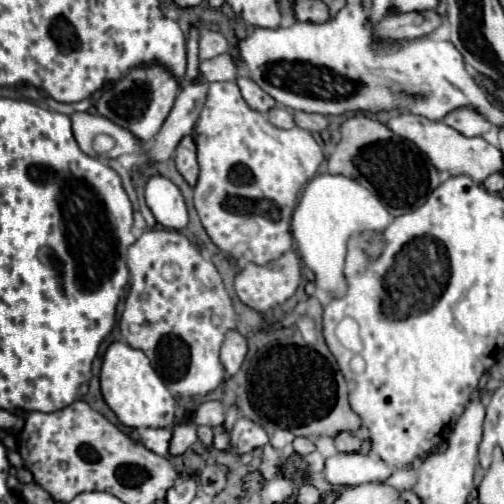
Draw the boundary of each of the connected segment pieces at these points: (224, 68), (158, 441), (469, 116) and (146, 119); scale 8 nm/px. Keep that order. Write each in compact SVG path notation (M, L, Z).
M220 54L212 60L200 62L200 74L208 82L226 82L238 78L238 64L230 54Z
M146 428L140 432L140 440L152 452L156 452L160 456L168 456L170 440L172 440L172 428Z
M468 106L452 110L444 118L444 122L464 136L480 136L480 134L486 134L492 128L492 124L478 110L468 108Z
M138 64L130 68L130 72L112 84L96 102L98 114L106 116L108 120L120 124L122 128L130 130L136 138L144 144L150 142L162 128L164 120L168 118L174 100L180 92L180 80L160 64Z

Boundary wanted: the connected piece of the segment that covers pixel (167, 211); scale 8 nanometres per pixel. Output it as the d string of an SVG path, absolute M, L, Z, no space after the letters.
M154 174L146 182L146 204L158 224L170 230L182 230L188 224L186 200L180 188L162 174Z

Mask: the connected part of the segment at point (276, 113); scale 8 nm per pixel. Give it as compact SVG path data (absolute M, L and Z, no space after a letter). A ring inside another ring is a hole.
M272 108L272 110L268 112L268 118L270 118L270 122L272 122L274 126L278 126L278 128L294 128L294 126L296 126L294 116L292 116L290 110L286 110L286 108Z

